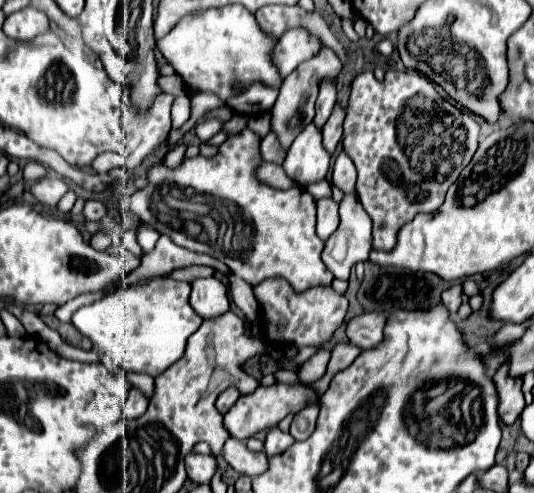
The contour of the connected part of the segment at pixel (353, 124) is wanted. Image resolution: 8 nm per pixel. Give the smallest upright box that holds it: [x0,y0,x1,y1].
[344,69,472,249]

